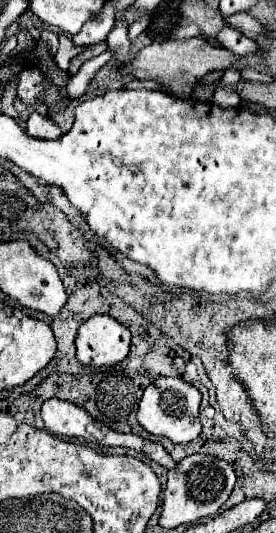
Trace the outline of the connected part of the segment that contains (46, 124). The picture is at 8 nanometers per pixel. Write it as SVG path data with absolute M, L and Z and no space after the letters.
M33 113L27 119L27 135L35 137L35 139L57 139L61 137L61 129L47 117Z

